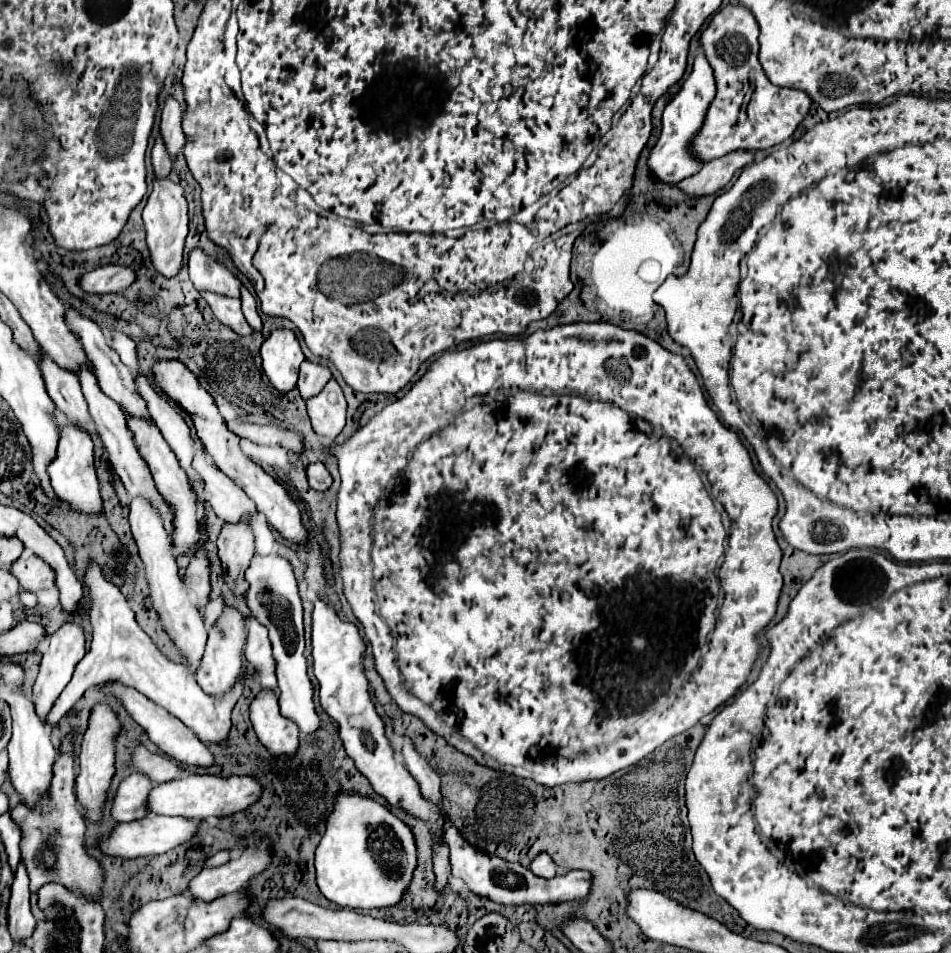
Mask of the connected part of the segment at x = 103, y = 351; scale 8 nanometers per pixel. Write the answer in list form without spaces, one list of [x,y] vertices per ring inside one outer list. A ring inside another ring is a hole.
[[[66,308],[66,322],[68,326],[80,336],[80,342],[84,346],[84,352],[88,356],[88,360],[94,364],[96,368],[96,376],[98,376],[98,384],[102,388],[102,392],[112,398],[114,402],[118,402],[120,410],[130,414],[132,418],[150,418],[150,412],[146,410],[146,402],[144,398],[138,394],[136,386],[134,386],[134,376],[130,374],[130,370],[120,362],[118,354],[114,354],[114,350],[110,350],[110,344],[108,344],[108,338],[104,336],[104,332],[100,330],[98,324],[94,324],[92,320],[80,316],[76,310],[72,308]]]

